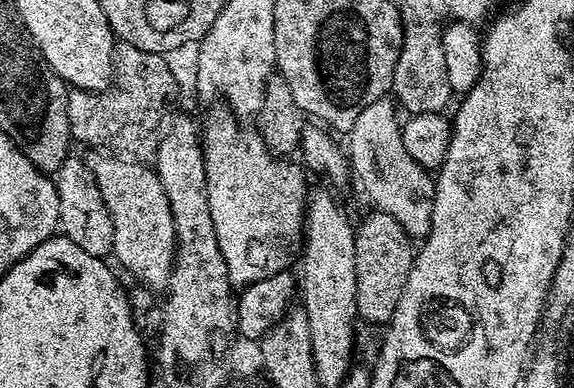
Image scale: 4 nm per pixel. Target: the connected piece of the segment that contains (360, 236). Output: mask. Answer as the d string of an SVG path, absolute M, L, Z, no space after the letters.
M376 209L370 210L370 215L355 227L353 240L355 241L355 277L357 278L357 313L362 320L369 323L388 324L395 313L395 305L399 305L399 297L403 297L403 285L407 285L407 277L413 268L415 243L408 233L391 217Z

